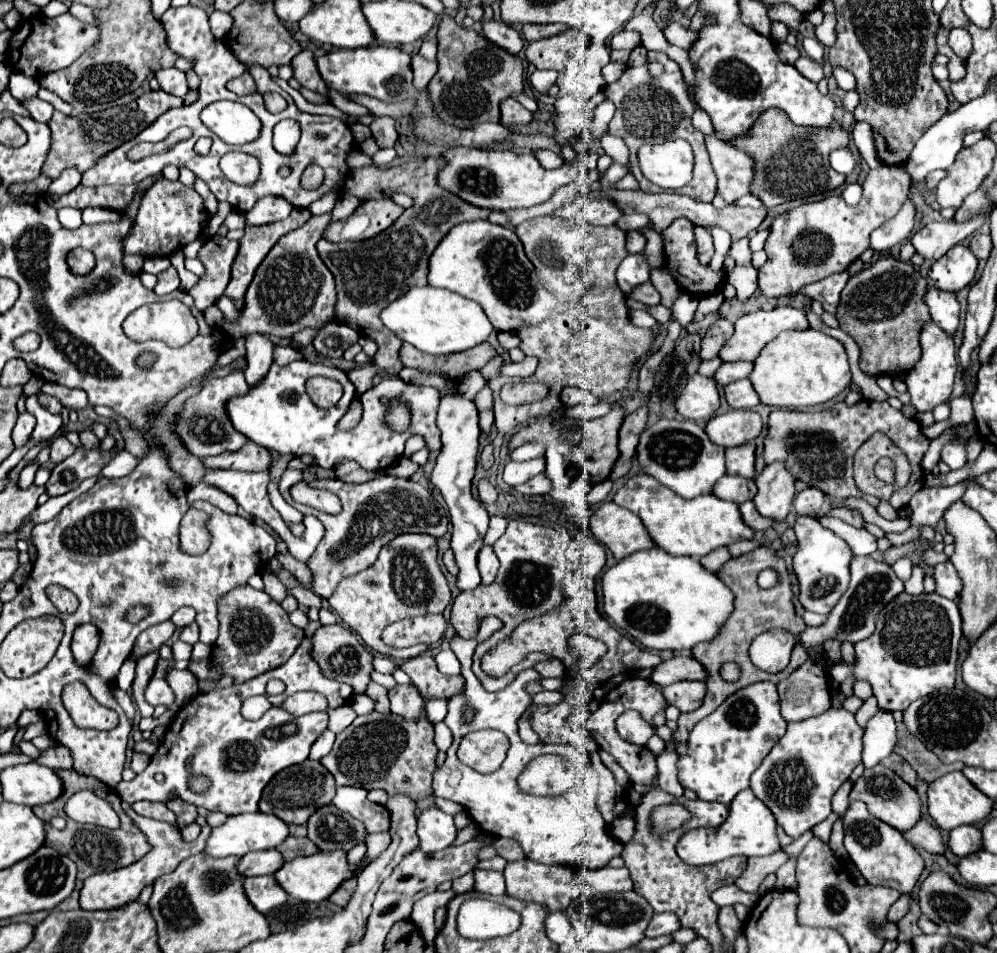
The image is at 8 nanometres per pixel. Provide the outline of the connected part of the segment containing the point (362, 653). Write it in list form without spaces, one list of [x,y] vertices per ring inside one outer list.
[[[341,624],[317,628],[313,636],[313,660],[319,664],[323,676],[349,684],[355,694],[363,694],[367,684],[371,682],[373,654],[359,642],[359,638],[351,630],[343,628]]]

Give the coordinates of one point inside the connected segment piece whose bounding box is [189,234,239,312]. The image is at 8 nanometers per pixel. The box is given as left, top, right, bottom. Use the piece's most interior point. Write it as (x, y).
(217, 254)

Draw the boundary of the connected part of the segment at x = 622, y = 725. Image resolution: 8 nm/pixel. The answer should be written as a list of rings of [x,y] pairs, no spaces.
[[[627,710],[617,718],[617,732],[623,740],[645,746],[647,740],[655,734],[655,726],[649,724],[647,720],[643,720],[643,716],[639,716],[639,712]]]

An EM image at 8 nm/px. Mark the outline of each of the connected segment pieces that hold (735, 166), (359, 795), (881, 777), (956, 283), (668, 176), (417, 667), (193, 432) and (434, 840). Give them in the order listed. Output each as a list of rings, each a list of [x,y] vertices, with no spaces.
[[[715,134],[705,136],[705,146],[711,156],[713,170],[717,174],[719,194],[727,204],[735,202],[737,198],[751,192],[753,182],[753,158],[723,140],[719,140]]]
[[[341,786],[333,798],[333,804],[365,824],[367,832],[383,832],[389,828],[389,812],[385,806],[369,802],[365,788]]]
[[[875,766],[871,770],[865,770],[863,776],[855,782],[849,800],[861,800],[867,804],[869,812],[887,822],[889,826],[893,826],[899,832],[907,832],[913,828],[913,824],[921,818],[921,798],[917,794],[915,788],[911,788],[907,782],[903,782],[893,770],[885,768],[885,766]]]
[[[957,244],[929,268],[931,282],[947,292],[959,292],[973,282],[977,258],[965,244]]]
[[[667,140],[663,144],[645,144],[639,148],[639,164],[641,170],[645,174],[647,180],[651,180],[653,184],[665,188],[665,190],[675,190],[685,186],[691,180],[691,172],[693,172],[693,152],[689,142],[685,140]]]
[[[421,654],[421,658],[409,658],[401,662],[401,670],[411,676],[423,698],[451,698],[453,694],[459,694],[465,684],[463,676],[441,674],[431,654]]]
[[[235,370],[225,378],[217,378],[217,380],[209,380],[207,386],[197,394],[191,396],[185,402],[185,410],[177,422],[177,434],[181,436],[181,440],[185,442],[185,446],[195,454],[195,456],[217,456],[223,452],[235,452],[239,448],[243,448],[243,444],[247,444],[247,436],[243,436],[241,432],[237,432],[227,416],[227,400],[231,400],[233,396],[245,396],[249,392],[249,384],[243,378],[243,370]]]
[[[427,808],[423,814],[419,814],[416,833],[423,852],[443,850],[457,838],[453,816],[441,812],[439,808]]]

